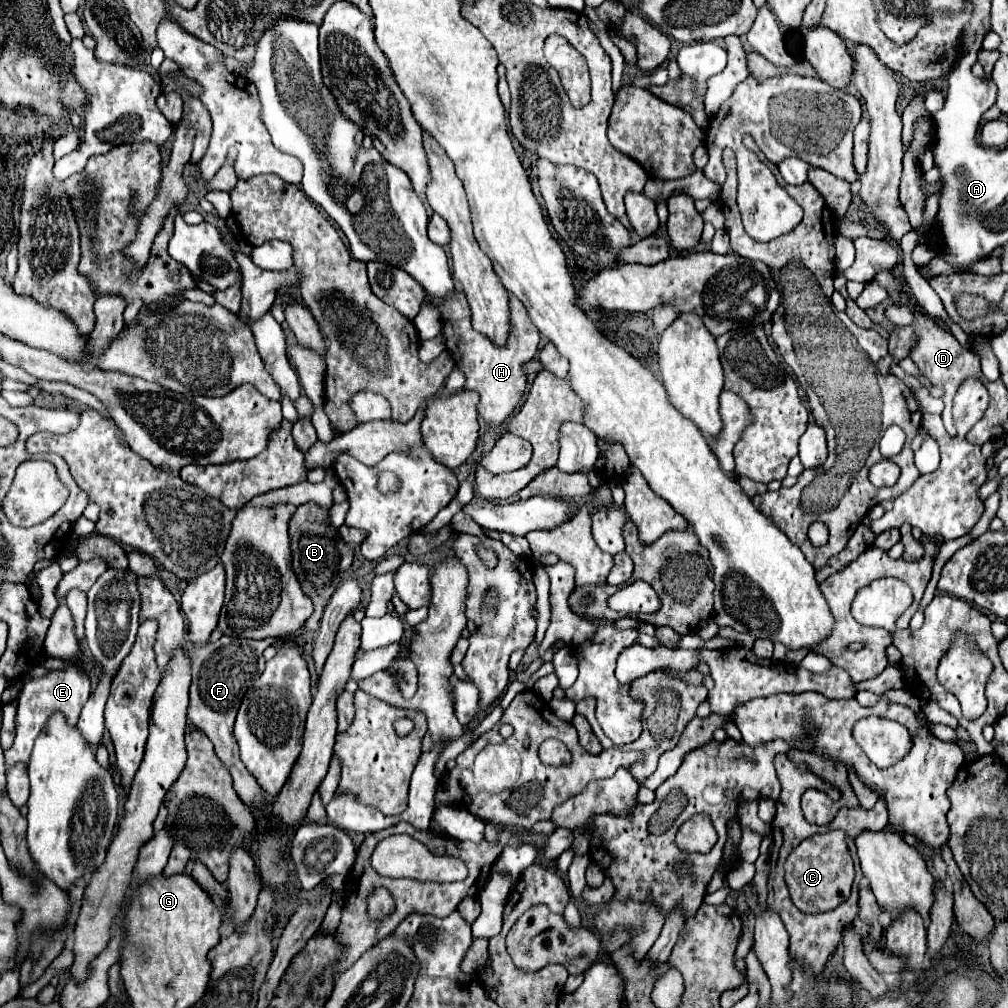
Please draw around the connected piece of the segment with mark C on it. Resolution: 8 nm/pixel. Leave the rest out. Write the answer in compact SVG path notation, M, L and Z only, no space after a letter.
M830 829L804 839L786 859L786 883L794 905L804 913L822 913L848 899L854 881L854 861L846 843L846 833Z

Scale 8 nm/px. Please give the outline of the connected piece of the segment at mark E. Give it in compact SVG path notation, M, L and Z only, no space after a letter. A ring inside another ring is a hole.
M62 669L62 671L52 671L46 677L40 679L30 679L24 683L20 699L18 699L18 715L16 715L16 739L14 745L10 749L4 751L6 757L6 765L14 767L16 763L28 763L30 761L30 753L34 747L36 737L40 735L40 731L44 729L44 725L48 723L48 719L54 713L62 713L66 717L66 723L70 727L76 725L78 715L84 707L84 703L90 697L90 677L80 671L80 669Z

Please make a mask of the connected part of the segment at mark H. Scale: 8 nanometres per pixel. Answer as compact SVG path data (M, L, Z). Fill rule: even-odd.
M462 291L448 297L444 301L444 305L440 307L442 325L444 325L442 331L446 333L446 339L448 339L448 351L452 353L456 367L460 367L466 373L464 387L480 393L478 413L486 423L494 423L494 425L502 425L512 415L518 401L522 399L522 393L526 389L526 375L522 371L522 363L530 361L536 355L538 339L540 339L538 329L534 327L534 323L530 323L526 309L522 307L522 303L518 303L518 299L514 299L514 295L510 295L510 307L512 307L510 343L502 349L492 345L490 339L486 339L484 335L480 335L478 331L472 329L470 307L468 307Z

